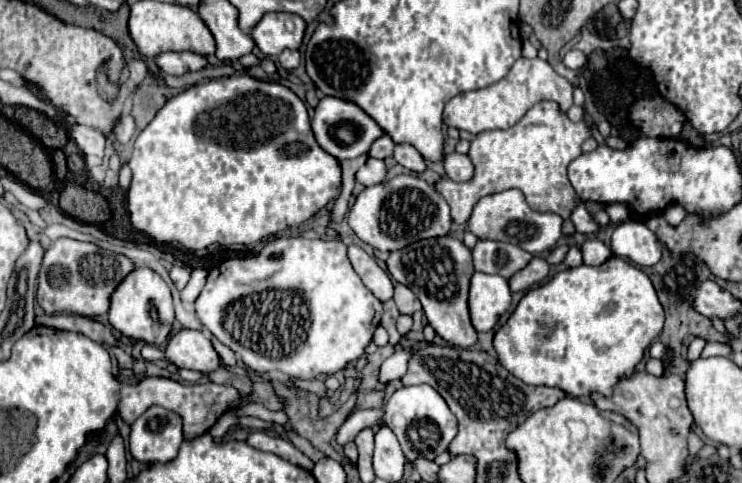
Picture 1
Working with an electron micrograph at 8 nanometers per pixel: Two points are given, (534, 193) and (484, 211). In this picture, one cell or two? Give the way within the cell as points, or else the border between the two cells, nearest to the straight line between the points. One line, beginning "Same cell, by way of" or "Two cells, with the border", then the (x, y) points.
Two cells, with the border (468, 222), (473, 208), (479, 200), (482, 200), (485, 196), (495, 195), (512, 189), (520, 190), (525, 195), (527, 204), (533, 210), (542, 212)

